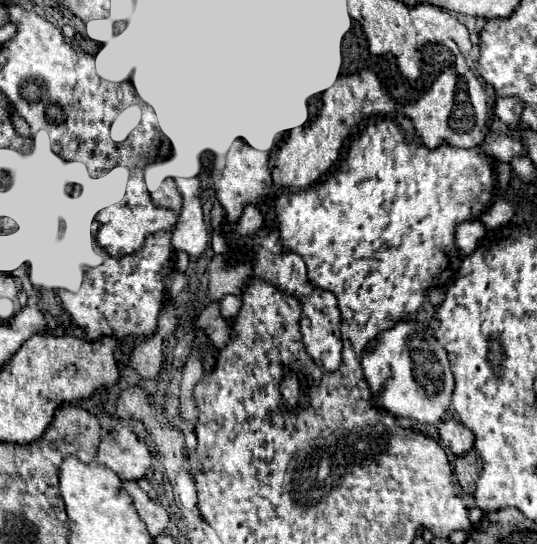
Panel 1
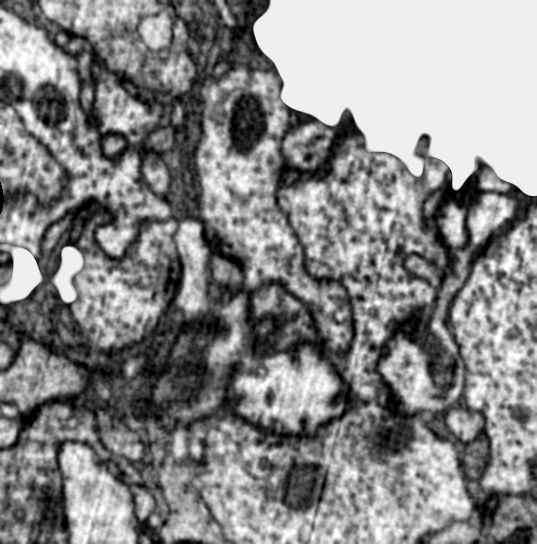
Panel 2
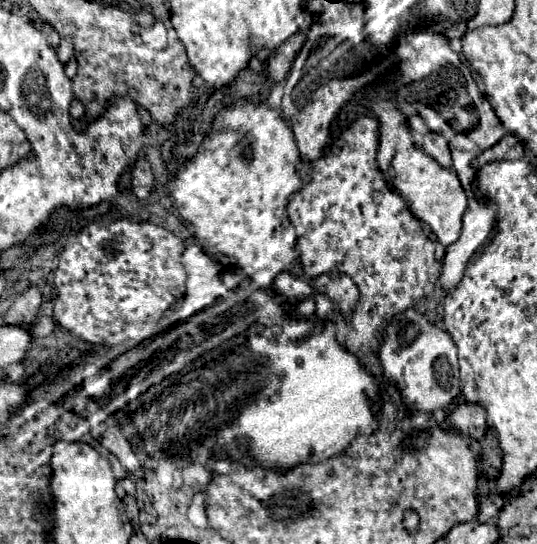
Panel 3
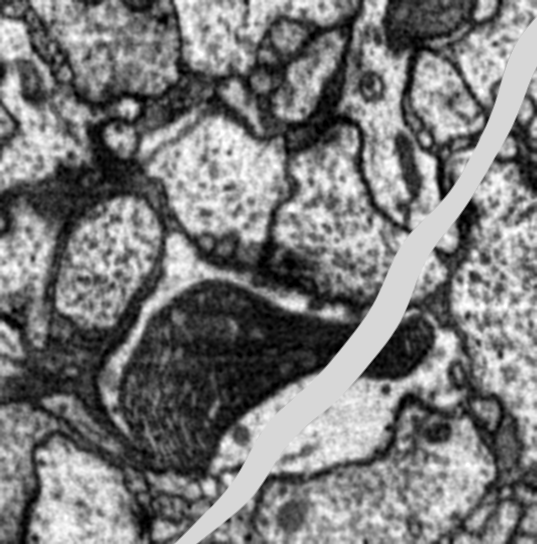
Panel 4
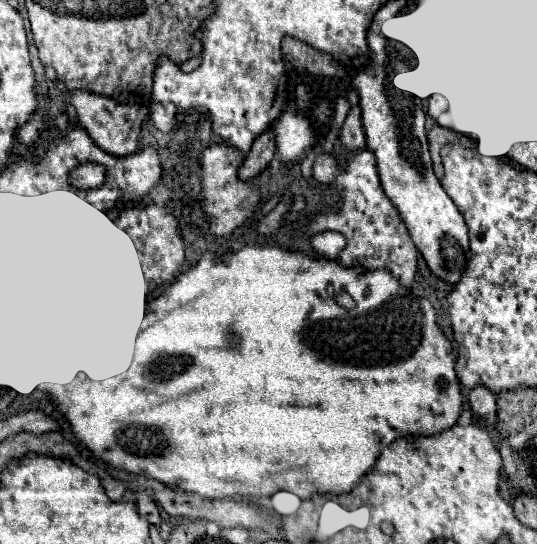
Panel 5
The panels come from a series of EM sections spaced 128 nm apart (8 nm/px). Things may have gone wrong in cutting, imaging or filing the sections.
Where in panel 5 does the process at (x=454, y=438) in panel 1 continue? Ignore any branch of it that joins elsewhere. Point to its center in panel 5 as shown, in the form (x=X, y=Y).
(x=483, y=401)

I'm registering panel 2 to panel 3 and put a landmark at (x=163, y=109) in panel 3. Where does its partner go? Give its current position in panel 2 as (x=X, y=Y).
(x=166, y=93)

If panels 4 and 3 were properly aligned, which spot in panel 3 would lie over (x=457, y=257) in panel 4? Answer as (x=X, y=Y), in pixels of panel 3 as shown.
(x=459, y=255)

